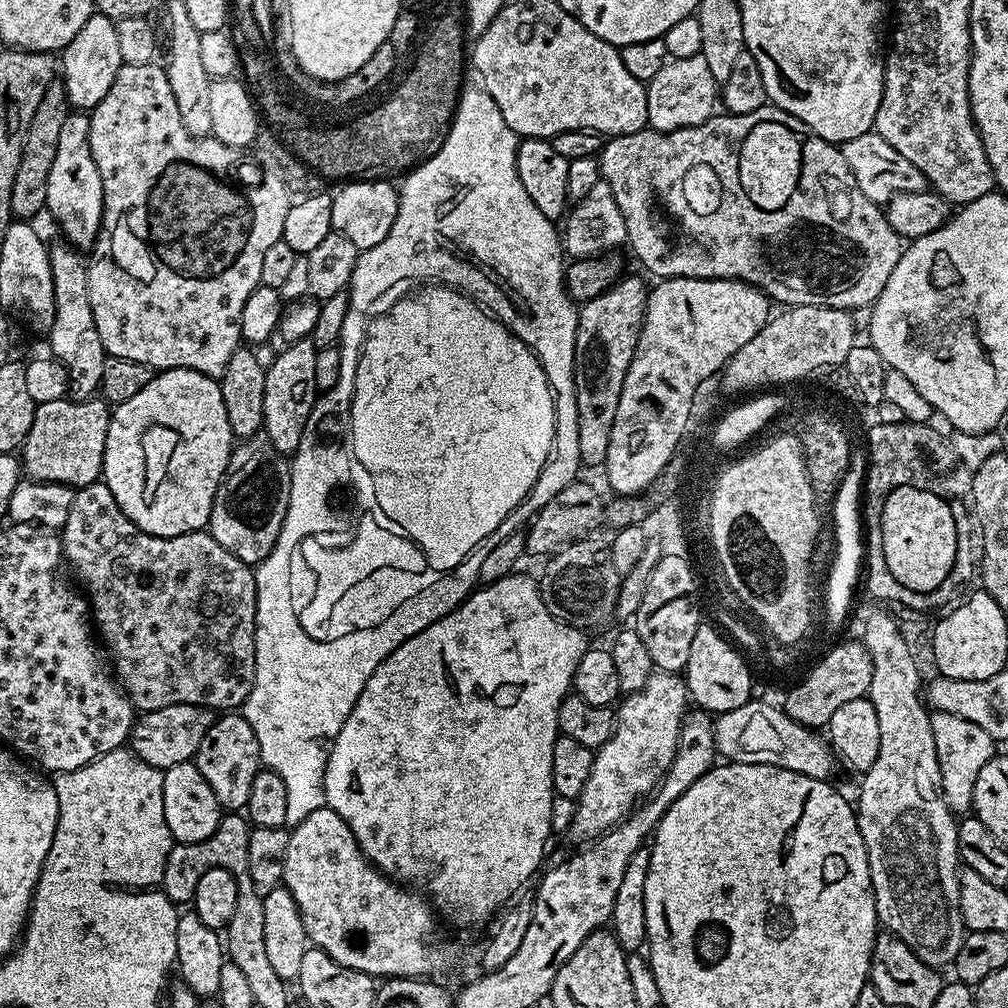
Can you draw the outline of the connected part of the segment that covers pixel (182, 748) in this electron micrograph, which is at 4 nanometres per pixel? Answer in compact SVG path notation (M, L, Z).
M193 704L162 706L153 712L135 717L130 735L130 750L150 766L167 770L187 764L193 759L206 736L206 730L215 722L217 713L211 708L199 708Z

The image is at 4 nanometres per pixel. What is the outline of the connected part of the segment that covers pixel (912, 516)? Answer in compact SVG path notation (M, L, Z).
M915 483L893 489L884 499L881 514L882 552L884 565L894 574L897 585L915 592L929 592L942 584L956 561L956 523L951 503L938 494L916 487Z

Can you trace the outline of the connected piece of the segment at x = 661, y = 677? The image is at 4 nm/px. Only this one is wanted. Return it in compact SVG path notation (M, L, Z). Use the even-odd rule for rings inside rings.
M659 670L653 671L642 690L629 692L619 701L614 712L612 737L595 749L592 773L574 804L576 813L568 824L568 832L574 839L591 842L609 832L659 785L676 757L680 728L689 704L685 677Z

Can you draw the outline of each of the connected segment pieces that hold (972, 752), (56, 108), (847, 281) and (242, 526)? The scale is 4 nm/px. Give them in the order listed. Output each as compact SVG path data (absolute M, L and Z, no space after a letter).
M933 711L932 729L934 730L934 750L938 756L940 767L940 789L948 808L954 814L964 814L972 807L972 795L974 794L974 782L978 782L978 770L990 762L990 758L997 755L998 744L982 730L982 726L974 726L974 722L966 722L966 718L958 718L958 714L946 714L945 712Z
M53 82L46 94L42 94L42 102L38 102L38 110L34 110L30 126L26 126L26 138L22 142L22 162L18 162L18 174L14 174L14 190L10 190L10 206L17 221L31 221L34 218L32 216L45 211L46 182L50 166L54 162L54 150L58 150L58 134L68 115L70 105L64 85Z
M771 103L763 104L758 110L750 110L750 114L742 114L741 116L733 116L731 114L714 114L704 124L699 124L693 128L679 128L673 132L658 132L655 130L645 130L635 132L634 134L626 134L625 136L611 137L601 147L598 153L600 163L600 175L602 179L610 186L610 190L614 190L614 198L618 202L618 206L624 215L626 222L626 234L628 235L627 247L632 247L632 252L636 255L637 260L644 268L649 268L656 275L657 279L672 279L674 277L698 278L699 280L741 280L752 287L757 287L764 295L768 296L771 301L780 302L782 306L796 307L798 305L822 305L824 308L842 308L845 310L857 310L856 308L867 309L876 303L876 299L882 294L882 290L886 286L886 282L890 282L890 274L894 274L894 266L898 266L900 256L905 250L905 241L890 226L885 209L879 204L870 202L870 198L866 198L866 194L862 194L862 190L858 190L858 186L854 182L854 174L850 174L850 166L846 166L846 158L842 158L839 147L832 144L829 140L823 140L818 134L814 134L814 130L810 130L810 126L803 124L798 118L794 118L786 110L773 106Z
M267 438L245 439L237 443L232 449L228 470L214 494L208 519L207 531L212 533L218 546L230 550L234 558L246 565L261 564L280 537L290 502L291 477L289 461L274 450Z

